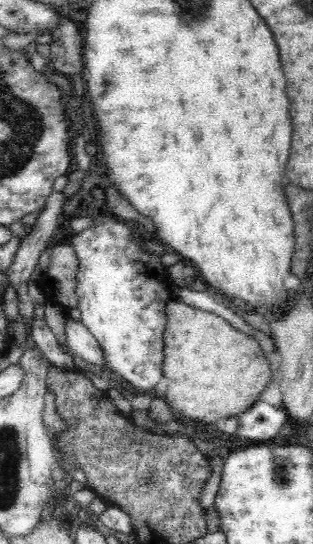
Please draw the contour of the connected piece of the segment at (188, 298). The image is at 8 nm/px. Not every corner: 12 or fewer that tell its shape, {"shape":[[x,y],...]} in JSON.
{"shape":[[181,287],[177,298],[227,318],[231,326],[252,334],[244,318],[226,307],[212,291]]}

